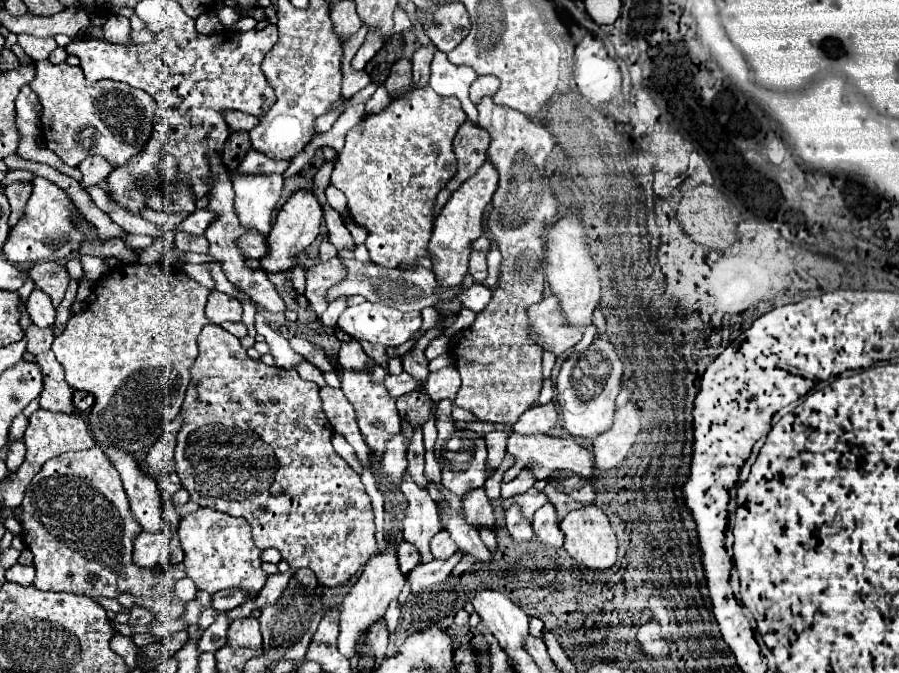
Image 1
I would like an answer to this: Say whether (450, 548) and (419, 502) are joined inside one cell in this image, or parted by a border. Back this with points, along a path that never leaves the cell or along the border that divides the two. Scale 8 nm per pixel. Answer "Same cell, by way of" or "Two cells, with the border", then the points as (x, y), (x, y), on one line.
Two cells, with the border (434, 558), (434, 555), (432, 554), (430, 548), (431, 539), (433, 539), (433, 537), (435, 537), (437, 533), (440, 533), (442, 530), (444, 530)

